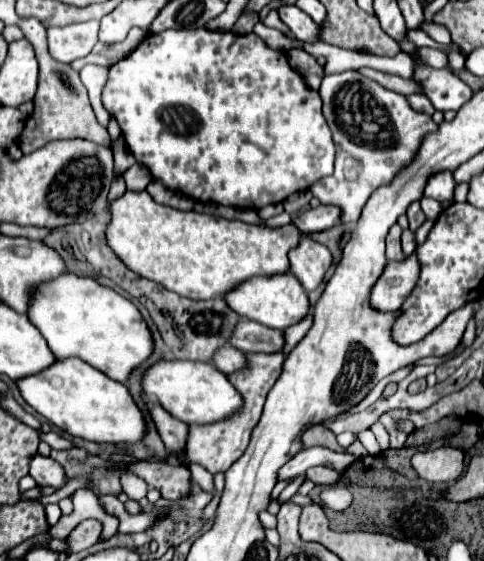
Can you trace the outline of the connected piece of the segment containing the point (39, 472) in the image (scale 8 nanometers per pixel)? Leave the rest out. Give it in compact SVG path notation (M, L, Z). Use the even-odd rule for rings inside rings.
M35 454L31 458L31 464L29 464L29 474L33 476L33 480L37 482L37 486L53 486L53 488L61 488L67 480L65 480L65 474L63 474L63 468L51 460L51 458L45 458L41 454Z

